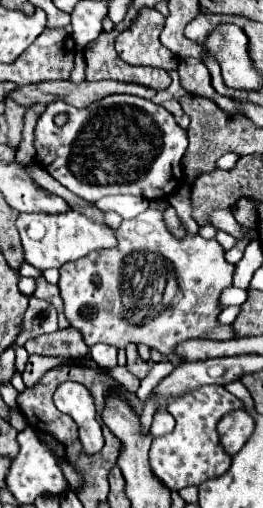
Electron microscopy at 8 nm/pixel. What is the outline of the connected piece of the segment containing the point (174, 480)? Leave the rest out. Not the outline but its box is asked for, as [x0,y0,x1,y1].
[150,386,244,492]

